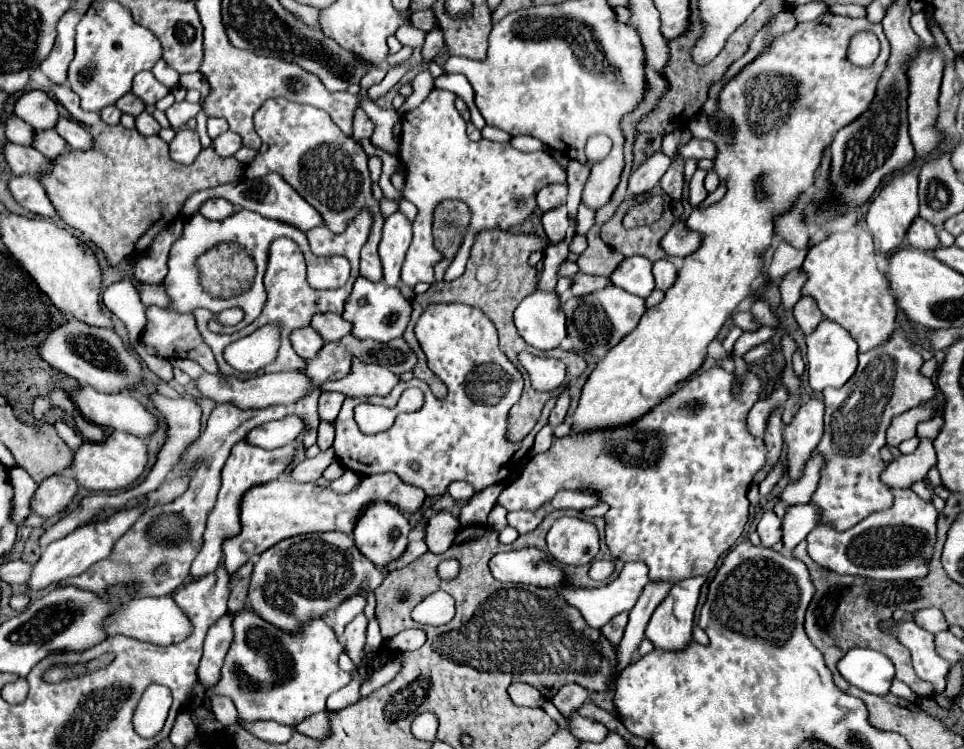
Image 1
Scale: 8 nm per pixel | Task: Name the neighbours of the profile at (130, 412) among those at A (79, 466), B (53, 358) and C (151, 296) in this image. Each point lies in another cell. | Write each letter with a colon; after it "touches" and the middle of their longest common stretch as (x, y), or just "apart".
A: touches (128, 433)
B: touches (101, 391)
C: apart

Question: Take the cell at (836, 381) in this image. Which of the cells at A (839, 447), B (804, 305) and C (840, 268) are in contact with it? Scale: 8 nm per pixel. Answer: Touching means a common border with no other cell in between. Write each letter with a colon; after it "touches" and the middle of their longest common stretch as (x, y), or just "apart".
A: touches (848, 380)
B: touches (815, 327)
C: touches (845, 330)

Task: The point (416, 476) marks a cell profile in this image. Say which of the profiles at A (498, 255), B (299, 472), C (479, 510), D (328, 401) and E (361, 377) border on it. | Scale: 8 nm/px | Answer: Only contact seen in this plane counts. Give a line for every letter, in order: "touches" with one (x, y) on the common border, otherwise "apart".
A: touches (444, 303)
B: touches (335, 453)
C: touches (490, 486)
D: touches (339, 409)
E: touches (374, 394)

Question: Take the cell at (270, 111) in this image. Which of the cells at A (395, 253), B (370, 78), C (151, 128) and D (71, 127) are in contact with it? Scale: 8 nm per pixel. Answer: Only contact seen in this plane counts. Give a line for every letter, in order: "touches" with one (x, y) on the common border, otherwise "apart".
A: touches (377, 250)
B: apart
C: apart
D: apart

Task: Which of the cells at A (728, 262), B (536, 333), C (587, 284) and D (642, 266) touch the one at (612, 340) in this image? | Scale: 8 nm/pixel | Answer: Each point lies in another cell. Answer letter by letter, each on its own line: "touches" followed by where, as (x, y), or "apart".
A: touches (624, 336)
B: touches (565, 318)
C: touches (592, 292)
D: touches (627, 291)

